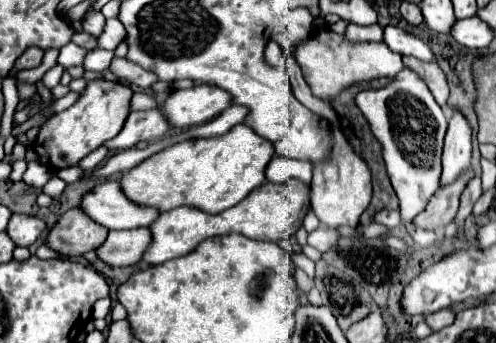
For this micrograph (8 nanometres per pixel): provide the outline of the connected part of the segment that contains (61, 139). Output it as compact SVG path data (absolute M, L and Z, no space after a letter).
M90 80L86 88L80 92L80 98L76 104L72 104L68 110L54 114L40 126L40 134L36 142L32 144L34 152L40 158L40 164L44 164L50 170L60 170L78 164L84 156L88 156L92 150L102 146L106 140L114 138L128 114L130 114L130 98L132 90L122 82L110 82L110 80Z

